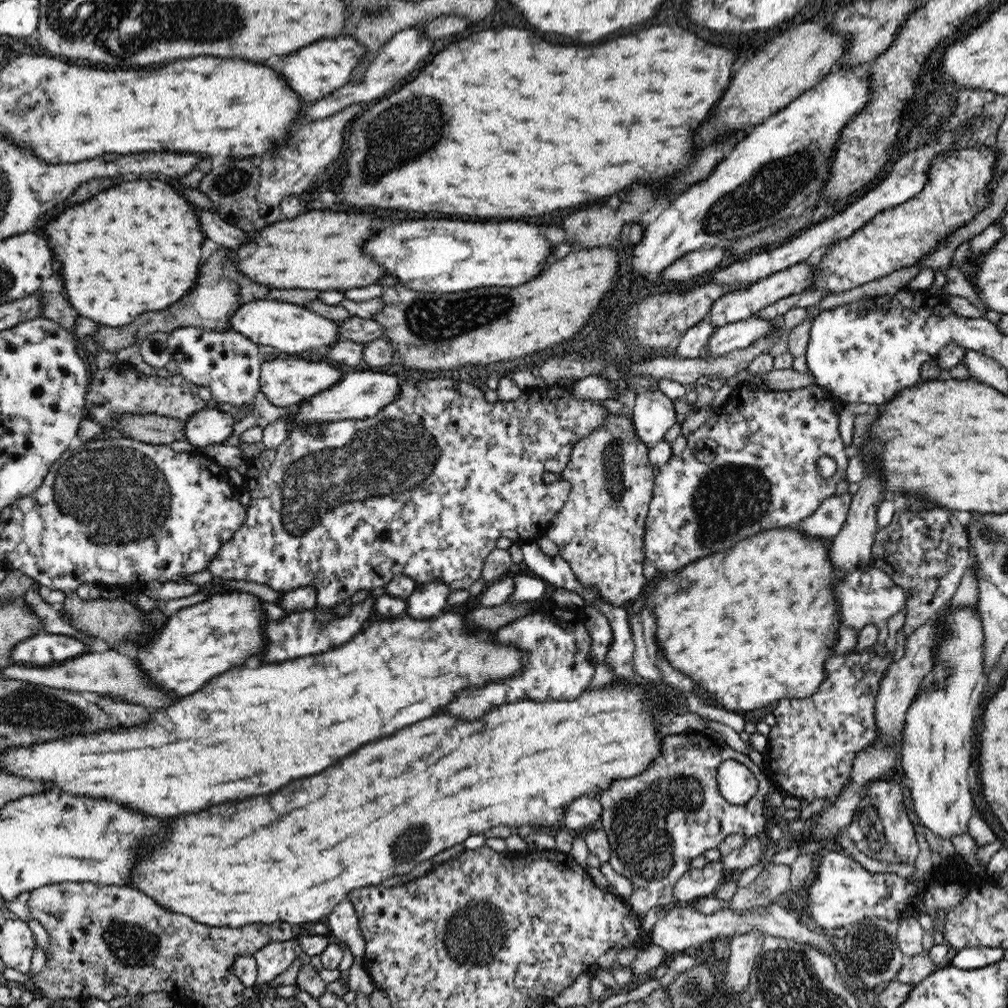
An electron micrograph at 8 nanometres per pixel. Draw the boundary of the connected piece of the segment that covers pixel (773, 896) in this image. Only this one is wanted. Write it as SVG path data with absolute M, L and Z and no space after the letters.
M772 865L762 871L748 886L740 887L728 900L728 907L736 911L765 907L778 900L779 891L790 888L791 871L788 865Z

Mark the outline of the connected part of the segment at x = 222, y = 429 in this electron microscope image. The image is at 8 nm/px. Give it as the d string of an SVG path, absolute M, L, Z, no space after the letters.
M213 404L194 412L185 421L186 440L196 447L223 443L232 436L236 426L236 420L232 414L216 409Z

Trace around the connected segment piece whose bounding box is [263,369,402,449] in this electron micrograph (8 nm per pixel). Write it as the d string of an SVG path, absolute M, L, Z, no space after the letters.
M360 369L360 370L355 370L352 373L348 373L344 376L342 376L342 380L340 380L340 382L338 382L338 384L334 384L334 386L332 386L332 388L328 388L328 390L324 390L324 392L318 392L318 394L316 394L316 396L312 396L312 398L305 400L304 402L300 402L300 404L298 404L298 410L297 411L293 411L294 408L292 408L292 415L288 416L286 418L279 418L277 419L275 422L268 424L266 427L263 428L263 443L265 444L265 448L266 449L274 449L277 446L280 446L287 438L288 435L290 434L290 432L292 432L292 430L294 430L294 428L296 428L296 426L299 426L299 424L301 422L308 422L308 421L312 421L312 422L332 422L332 421L337 421L337 420L346 420L346 419L366 419L366 418L370 418L373 417L375 414L378 414L378 411L382 408L384 408L384 406L386 406L386 404L392 404L392 402L394 402L394 400L398 400L398 396L400 396L400 386L402 386L402 382L400 382L400 380L398 379L398 376L396 375L392 375L392 373L381 373L381 372L375 372L372 369Z

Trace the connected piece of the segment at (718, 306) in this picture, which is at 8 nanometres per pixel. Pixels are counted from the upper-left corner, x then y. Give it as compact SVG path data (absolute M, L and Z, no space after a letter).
M799 263L791 268L776 272L766 278L760 279L754 283L750 283L748 288L744 290L736 290L736 292L728 292L718 298L714 302L712 308L710 308L710 314L708 314L707 320L713 323L713 326L720 328L722 326L739 322L740 320L746 320L747 318L754 317L766 306L770 304L776 304L778 300L786 298L786 296L792 296L792 294L802 294L804 290L808 290L812 284L814 284L815 268L805 263Z

